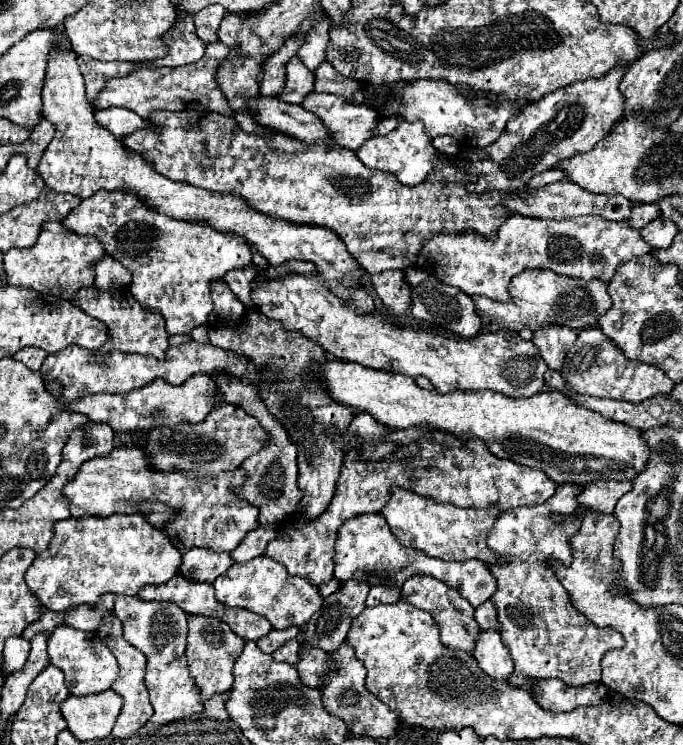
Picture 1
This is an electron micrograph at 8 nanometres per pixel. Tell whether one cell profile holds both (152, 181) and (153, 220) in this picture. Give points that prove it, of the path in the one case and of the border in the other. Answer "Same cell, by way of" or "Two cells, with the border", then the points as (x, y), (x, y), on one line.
Two cells, with the border (98, 191), (128, 191), (140, 197), (140, 200), (147, 207), (155, 208), (157, 211), (170, 215), (175, 219), (208, 223)

